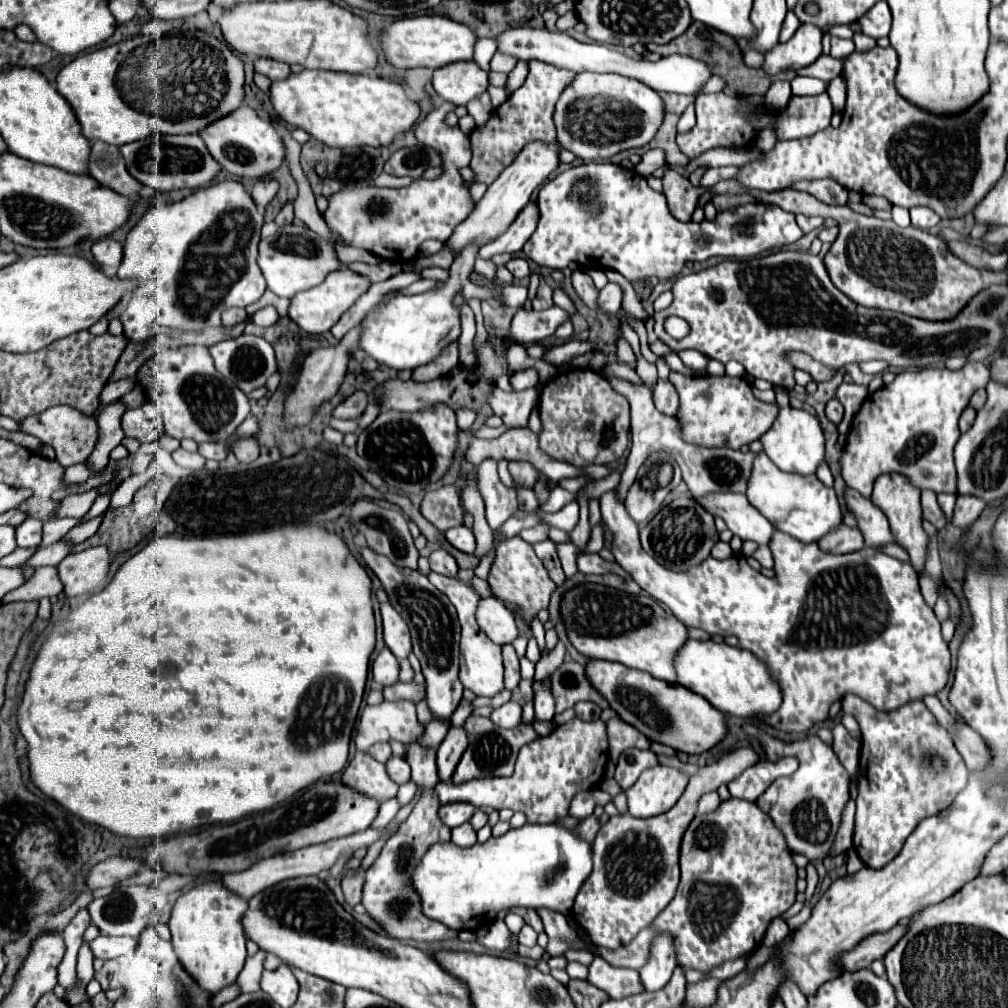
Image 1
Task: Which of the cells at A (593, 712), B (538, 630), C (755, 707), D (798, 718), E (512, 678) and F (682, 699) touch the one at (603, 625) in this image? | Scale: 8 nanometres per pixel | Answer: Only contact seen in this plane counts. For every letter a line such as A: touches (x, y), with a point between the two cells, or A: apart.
A: apart
B: apart
C: touches (675, 658)
D: touches (666, 608)
E: apart
F: touches (634, 669)

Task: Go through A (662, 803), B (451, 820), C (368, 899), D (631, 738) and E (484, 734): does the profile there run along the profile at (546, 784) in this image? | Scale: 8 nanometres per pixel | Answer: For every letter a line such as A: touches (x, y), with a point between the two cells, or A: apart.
A: apart
B: touches (460, 801)
C: touches (435, 794)
D: touches (607, 742)
E: touches (496, 775)

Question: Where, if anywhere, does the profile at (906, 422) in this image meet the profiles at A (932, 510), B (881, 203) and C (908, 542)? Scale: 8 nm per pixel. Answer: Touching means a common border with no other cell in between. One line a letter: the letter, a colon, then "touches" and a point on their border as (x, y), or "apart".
A: touches (929, 489)
B: apart
C: touches (895, 472)

